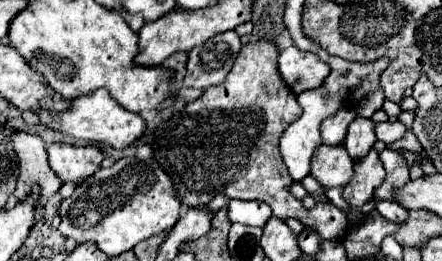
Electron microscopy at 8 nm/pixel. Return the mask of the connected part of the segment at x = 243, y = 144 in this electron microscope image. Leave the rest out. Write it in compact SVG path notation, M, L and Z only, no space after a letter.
M260 39L256 43L248 43L240 49L226 81L222 85L208 87L204 95L186 105L184 111L172 115L168 121L160 123L154 131L154 159L160 167L172 177L176 185L176 193L182 203L192 205L208 205L218 193L226 193L230 199L256 199L270 205L272 213L280 219L300 219L306 227L312 227L322 239L338 239L346 233L348 219L336 205L330 202L316 203L312 209L304 209L302 201L294 199L288 191L292 177L288 177L288 169L278 151L278 139L288 129L296 117L300 117L302 107L296 101L292 89L280 79L278 73L278 47L272 41Z

